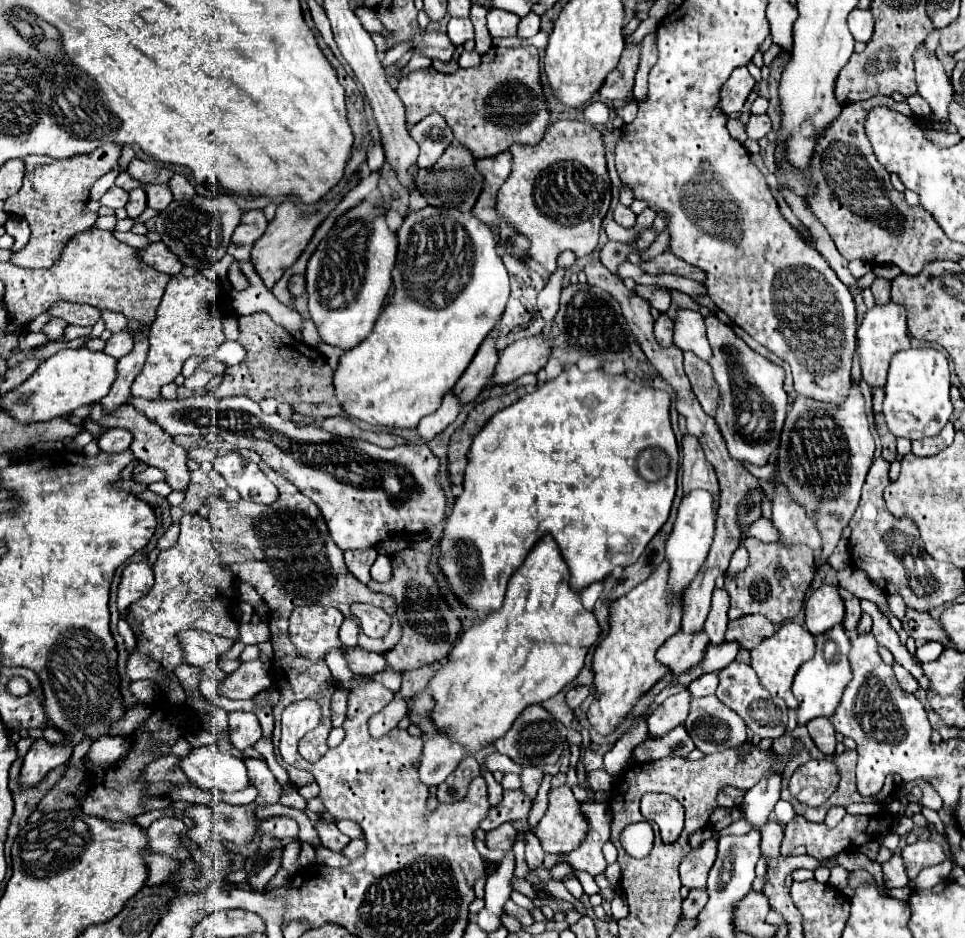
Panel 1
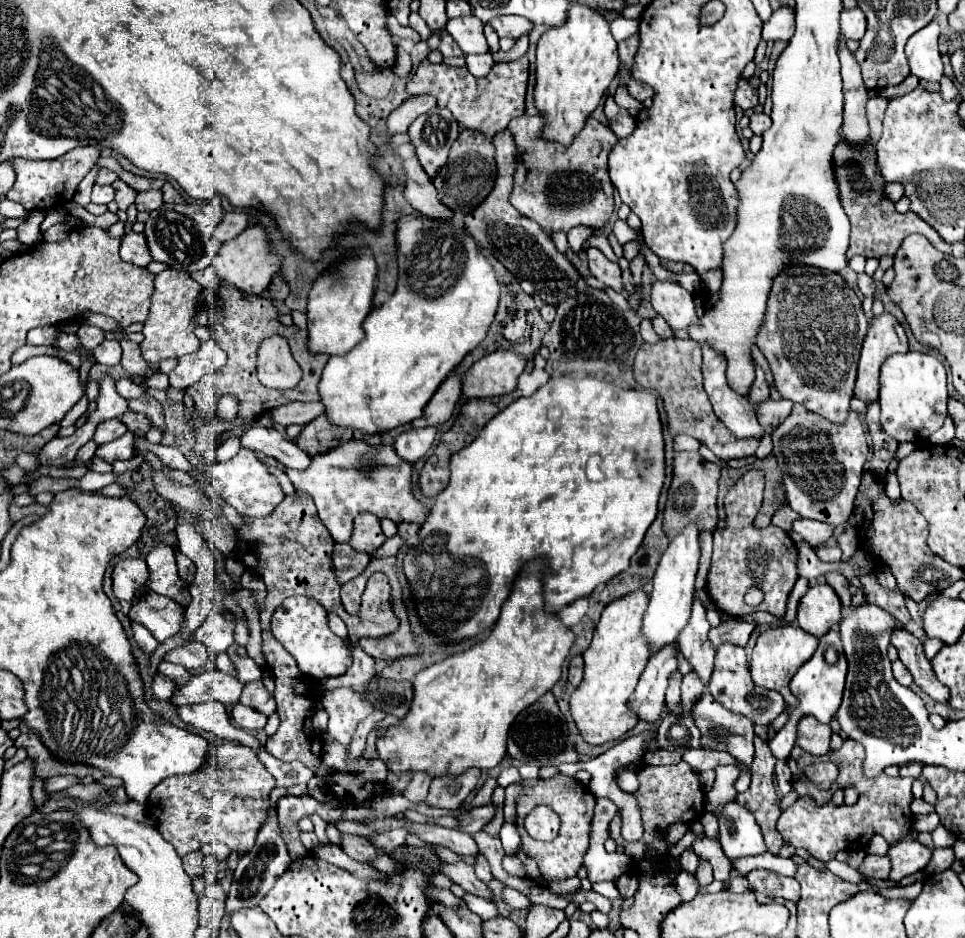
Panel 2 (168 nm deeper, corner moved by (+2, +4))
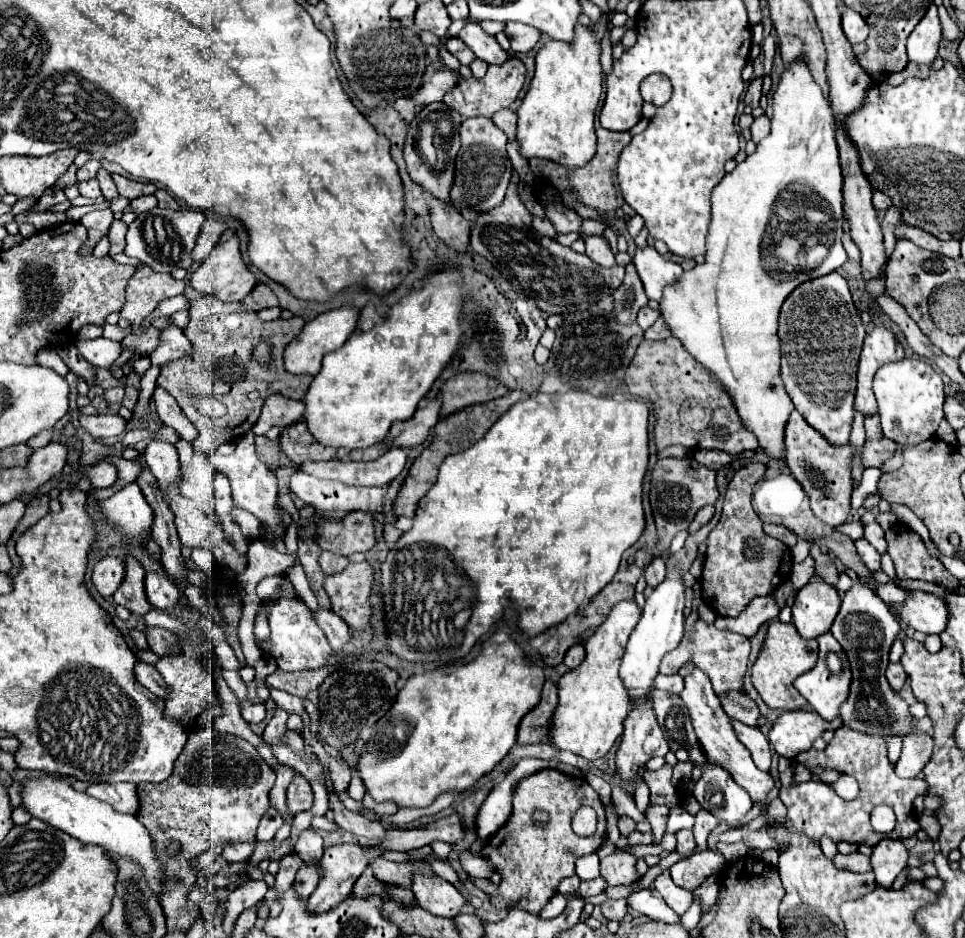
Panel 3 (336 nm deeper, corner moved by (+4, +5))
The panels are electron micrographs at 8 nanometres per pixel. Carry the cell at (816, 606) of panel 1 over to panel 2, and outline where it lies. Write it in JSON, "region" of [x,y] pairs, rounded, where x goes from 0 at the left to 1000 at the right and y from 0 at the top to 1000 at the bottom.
{"region":[[[845,623],[838,627],[838,631],[830,638],[828,650],[826,650],[826,663],[828,667],[842,676],[853,678],[857,676],[865,665],[872,661],[872,642],[857,623]]]}

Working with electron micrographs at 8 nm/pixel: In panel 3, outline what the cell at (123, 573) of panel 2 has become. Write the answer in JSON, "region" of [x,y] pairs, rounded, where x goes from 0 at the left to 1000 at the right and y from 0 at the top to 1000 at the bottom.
{"region":[[[107,594],[98,600],[96,611],[94,611],[94,619],[98,624],[98,628],[111,636],[115,632],[119,632],[119,628],[125,624],[130,604],[127,598],[123,598],[121,594]]]}

